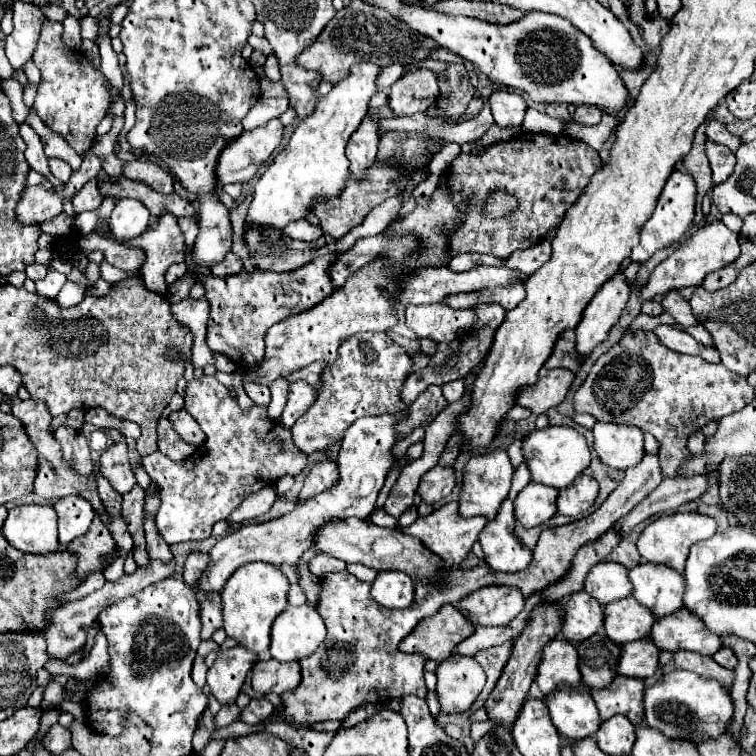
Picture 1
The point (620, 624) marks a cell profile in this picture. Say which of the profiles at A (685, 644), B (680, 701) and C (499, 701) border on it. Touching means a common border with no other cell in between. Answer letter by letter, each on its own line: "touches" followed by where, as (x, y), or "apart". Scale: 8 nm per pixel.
A: touches (651, 627)
B: apart
C: apart

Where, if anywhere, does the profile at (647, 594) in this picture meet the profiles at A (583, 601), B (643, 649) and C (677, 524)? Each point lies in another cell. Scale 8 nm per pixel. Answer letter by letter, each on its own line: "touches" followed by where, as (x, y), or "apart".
A: apart
B: apart
C: touches (664, 564)

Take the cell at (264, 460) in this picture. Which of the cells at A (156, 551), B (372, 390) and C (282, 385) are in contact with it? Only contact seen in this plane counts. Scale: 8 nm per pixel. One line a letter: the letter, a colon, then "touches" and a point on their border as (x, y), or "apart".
A: touches (159, 535)
B: touches (296, 446)
C: touches (267, 415)

